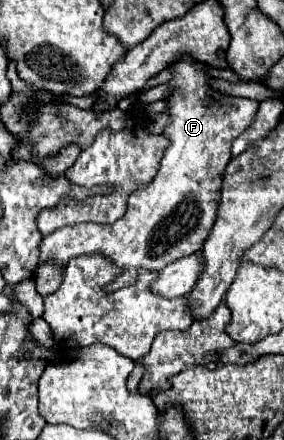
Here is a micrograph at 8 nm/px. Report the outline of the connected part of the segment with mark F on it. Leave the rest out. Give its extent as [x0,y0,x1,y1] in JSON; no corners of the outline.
[40,55,260,291]

